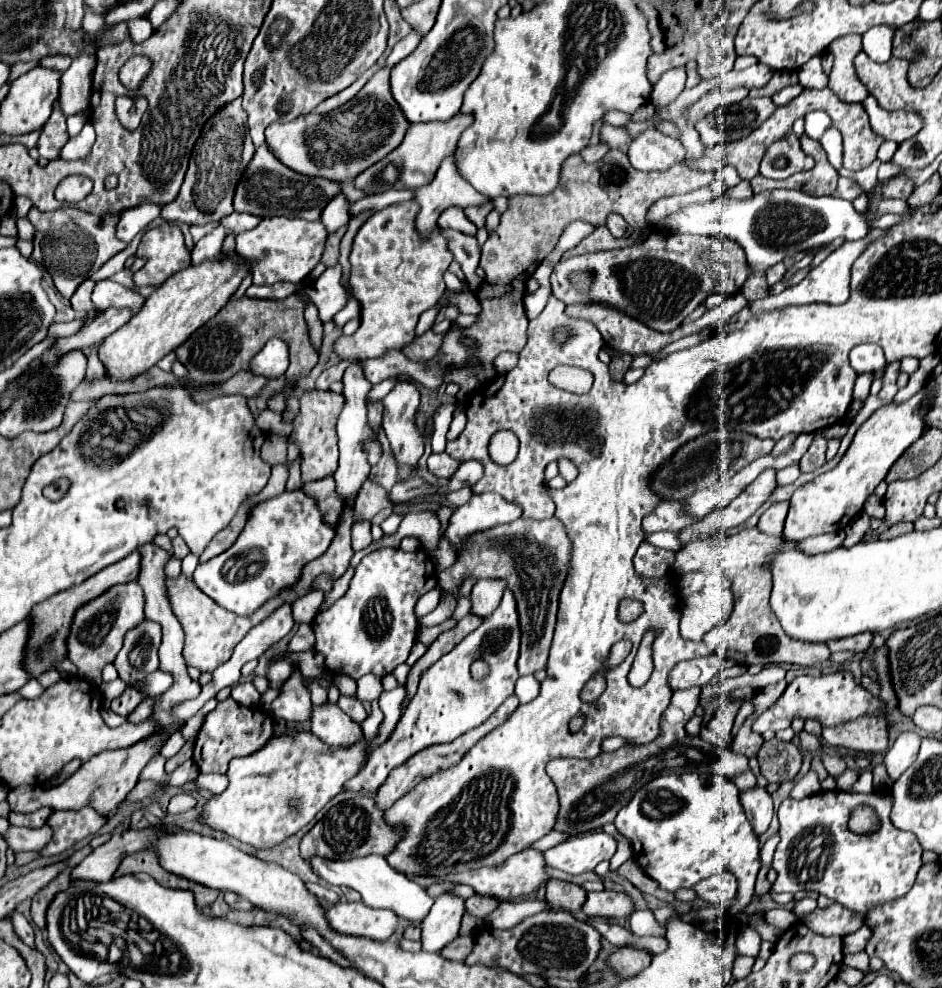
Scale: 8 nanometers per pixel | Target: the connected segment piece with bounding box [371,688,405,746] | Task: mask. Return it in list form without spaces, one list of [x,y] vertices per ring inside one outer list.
[[[395,688],[395,690],[383,690],[379,697],[379,707],[383,713],[383,724],[379,728],[377,738],[371,742],[371,746],[379,746],[381,742],[385,742],[389,738],[389,734],[393,732],[395,724],[401,718],[401,702],[405,698],[405,688]]]

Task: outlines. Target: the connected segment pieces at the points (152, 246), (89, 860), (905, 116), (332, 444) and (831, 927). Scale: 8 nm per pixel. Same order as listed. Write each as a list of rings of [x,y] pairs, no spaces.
[[[161,224],[147,230],[137,248],[137,256],[145,258],[147,264],[135,272],[135,286],[161,286],[171,274],[191,266],[191,254],[175,224]]]
[[[149,826],[145,830],[127,830],[123,834],[113,834],[107,844],[95,848],[79,866],[71,870],[69,880],[107,882],[113,878],[123,856],[149,848],[153,838],[155,838],[155,826]]]
[[[871,96],[863,102],[863,108],[869,114],[873,132],[883,136],[885,140],[895,140],[897,144],[913,138],[913,134],[919,134],[919,130],[923,128],[923,118],[919,118],[919,114],[911,110],[885,112]]]
[[[311,390],[301,396],[301,408],[297,418],[293,420],[293,436],[291,442],[297,445],[301,452],[301,480],[313,482],[321,480],[337,470],[337,432],[335,432],[335,420],[343,408],[343,396],[335,392],[323,392],[323,390]]]
[[[833,904],[825,910],[815,908],[811,914],[801,916],[799,922],[807,924],[807,928],[811,928],[817,934],[845,938],[847,934],[857,932],[863,926],[865,918],[861,914],[855,914],[853,910],[847,910],[845,906]]]

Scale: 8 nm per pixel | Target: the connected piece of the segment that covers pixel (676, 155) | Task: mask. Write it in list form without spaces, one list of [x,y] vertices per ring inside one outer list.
[[[647,128],[633,138],[627,156],[631,166],[637,170],[667,170],[685,158],[685,148],[677,138],[665,136],[655,128]]]

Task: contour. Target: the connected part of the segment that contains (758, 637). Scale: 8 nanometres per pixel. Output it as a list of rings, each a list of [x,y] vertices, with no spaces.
[[[755,528],[741,530],[725,540],[723,548],[723,560],[721,568],[723,574],[731,580],[733,596],[735,596],[735,608],[731,618],[711,628],[703,642],[707,648],[723,658],[729,658],[731,662],[739,666],[753,666],[753,664],[797,664],[797,666],[817,666],[829,658],[827,644],[821,642],[799,642],[785,634],[779,620],[769,608],[769,596],[771,596],[771,570],[763,566],[763,558],[767,554],[773,554],[773,548],[779,544],[777,536],[767,536]]]

